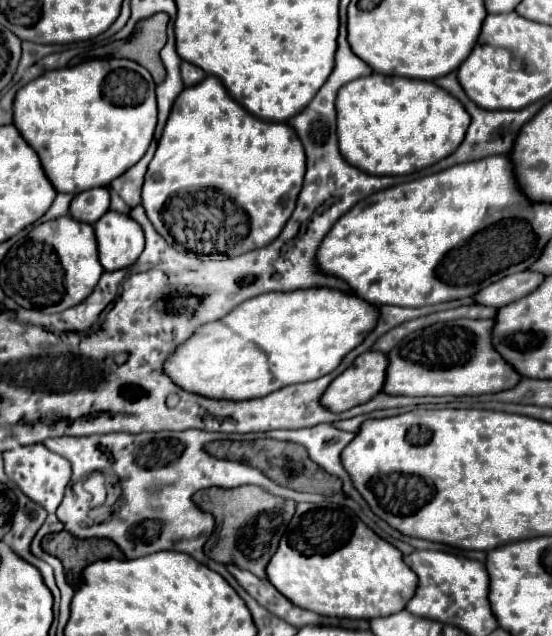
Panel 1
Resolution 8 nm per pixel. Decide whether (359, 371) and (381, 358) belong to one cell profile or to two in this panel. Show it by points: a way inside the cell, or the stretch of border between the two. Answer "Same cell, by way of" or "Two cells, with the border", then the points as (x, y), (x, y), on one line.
Same cell, by way of (370, 362)

